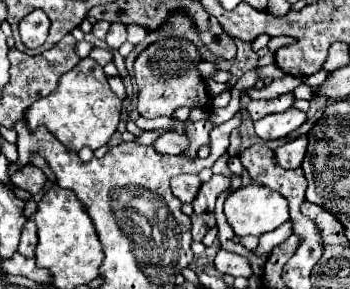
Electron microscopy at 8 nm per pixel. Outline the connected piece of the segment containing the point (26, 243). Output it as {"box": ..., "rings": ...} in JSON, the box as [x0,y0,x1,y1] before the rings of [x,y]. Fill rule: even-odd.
{"box":[19,221,37,257],"rings":[[[27,221],[21,233],[19,253],[25,257],[35,257],[35,247],[37,247],[37,227],[35,227],[35,221]]]}

